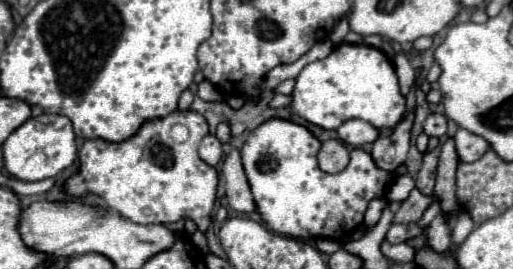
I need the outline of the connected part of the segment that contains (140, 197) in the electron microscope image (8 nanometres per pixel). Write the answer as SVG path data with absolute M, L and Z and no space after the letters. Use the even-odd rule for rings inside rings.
M188 109L188 111L174 111L166 117L160 119L148 119L140 125L140 129L120 141L120 143L110 143L104 139L88 139L78 151L80 159L80 169L74 173L74 177L68 177L64 183L64 193L70 197L86 197L86 195L98 195L106 201L106 205L114 211L118 211L122 217L134 221L134 223L174 223L178 219L190 217L200 231L206 231L210 225L210 213L214 207L216 199L216 185L218 185L218 175L216 169L206 165L198 157L198 145L200 141L208 135L208 123L204 115ZM174 123L184 123L190 129L190 137L184 143L174 143L170 137L170 129Z

